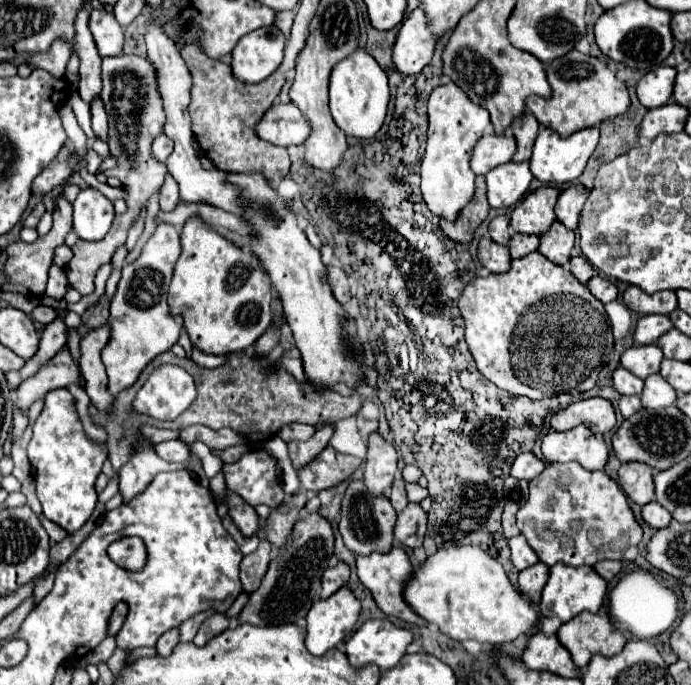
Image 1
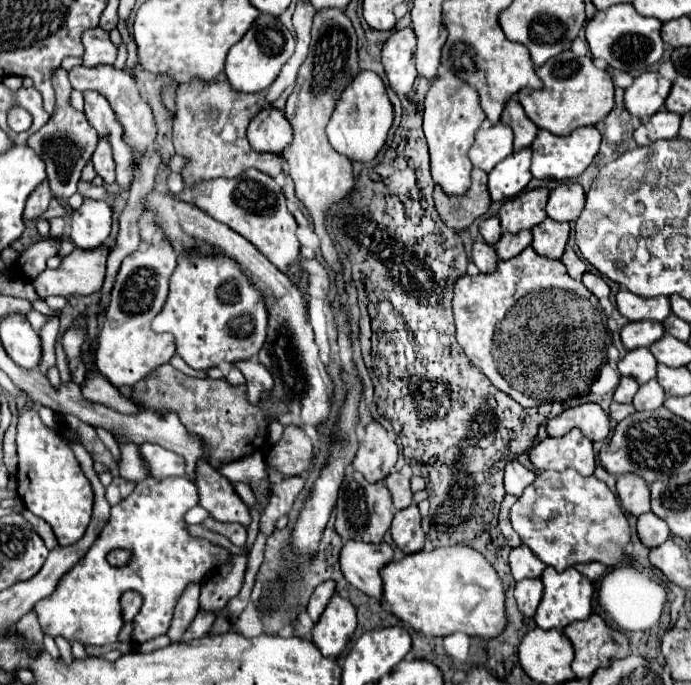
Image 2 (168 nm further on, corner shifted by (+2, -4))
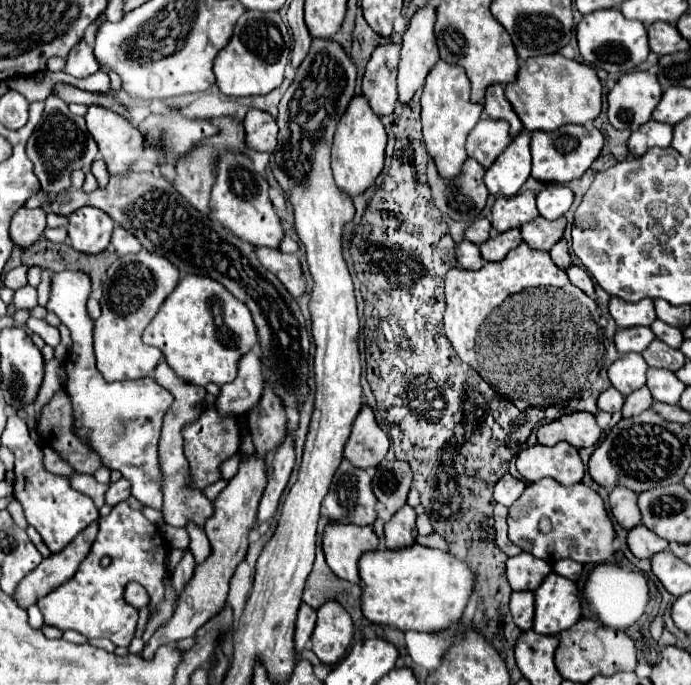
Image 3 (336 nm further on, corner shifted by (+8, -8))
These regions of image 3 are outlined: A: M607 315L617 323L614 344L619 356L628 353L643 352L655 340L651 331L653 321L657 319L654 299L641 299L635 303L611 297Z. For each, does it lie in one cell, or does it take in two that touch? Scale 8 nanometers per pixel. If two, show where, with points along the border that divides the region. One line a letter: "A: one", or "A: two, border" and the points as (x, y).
A: two, border (649, 326), (637, 325), (618, 329)

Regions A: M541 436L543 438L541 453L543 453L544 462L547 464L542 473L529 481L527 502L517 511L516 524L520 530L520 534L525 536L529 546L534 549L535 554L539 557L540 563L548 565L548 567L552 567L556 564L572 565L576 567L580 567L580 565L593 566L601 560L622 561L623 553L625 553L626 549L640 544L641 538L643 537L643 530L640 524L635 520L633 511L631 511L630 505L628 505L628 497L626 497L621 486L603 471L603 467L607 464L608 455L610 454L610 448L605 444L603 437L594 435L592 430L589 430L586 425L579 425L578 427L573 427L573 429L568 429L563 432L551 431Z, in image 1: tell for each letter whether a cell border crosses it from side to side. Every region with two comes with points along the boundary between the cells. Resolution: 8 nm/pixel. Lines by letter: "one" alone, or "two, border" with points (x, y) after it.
A: two, border (547, 463), (553, 461), (575, 461), (589, 470), (602, 470)

